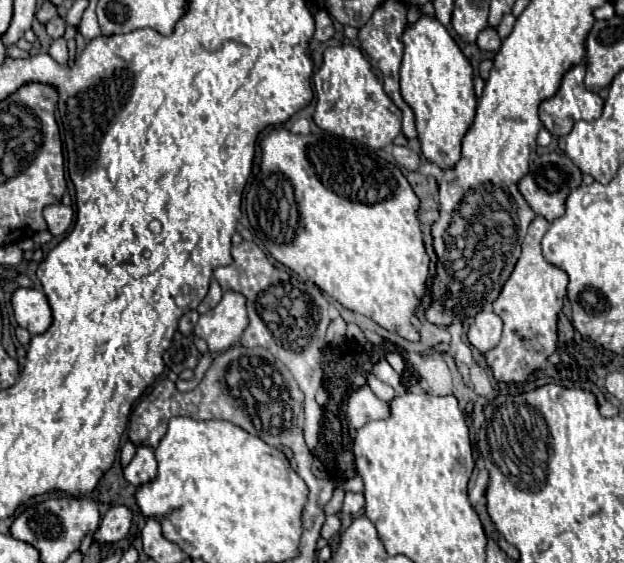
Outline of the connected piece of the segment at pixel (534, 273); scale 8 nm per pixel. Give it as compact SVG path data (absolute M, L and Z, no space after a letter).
M535 217L521 245L521 257L509 275L499 297L491 303L493 311L503 319L503 335L497 347L483 353L495 381L523 383L557 351L557 321L567 295L567 273L549 265L541 255L541 239L549 223Z

